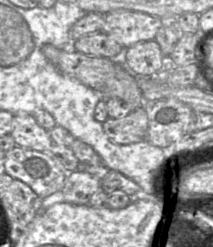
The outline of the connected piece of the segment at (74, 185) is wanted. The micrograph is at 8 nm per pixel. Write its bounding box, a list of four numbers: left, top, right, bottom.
[40,170,109,210]

